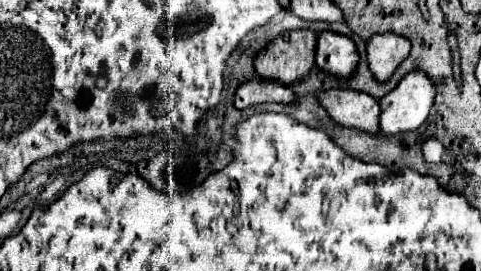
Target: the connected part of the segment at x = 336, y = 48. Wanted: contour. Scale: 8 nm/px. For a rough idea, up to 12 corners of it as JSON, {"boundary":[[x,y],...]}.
{"boundary":[[333,31],[317,33],[315,63],[349,77],[359,61],[355,43]]}

